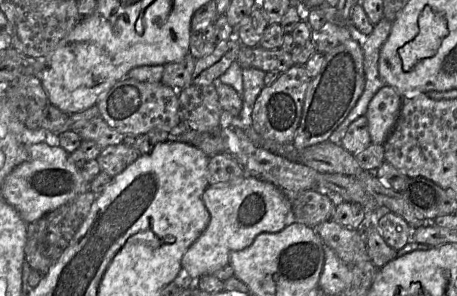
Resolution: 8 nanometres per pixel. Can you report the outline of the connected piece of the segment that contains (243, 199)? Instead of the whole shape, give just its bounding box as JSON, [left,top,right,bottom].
[181,176,295,280]

